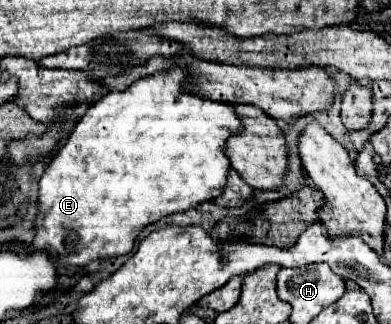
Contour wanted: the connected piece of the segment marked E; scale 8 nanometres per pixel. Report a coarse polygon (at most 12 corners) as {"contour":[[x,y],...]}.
{"contour":[[160,71],[94,101],[40,179],[64,265],[216,199],[234,107]]}

